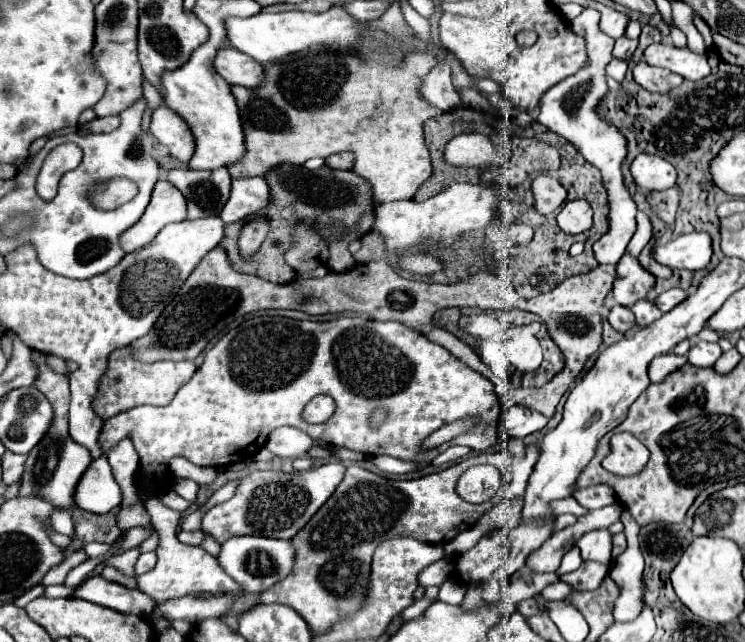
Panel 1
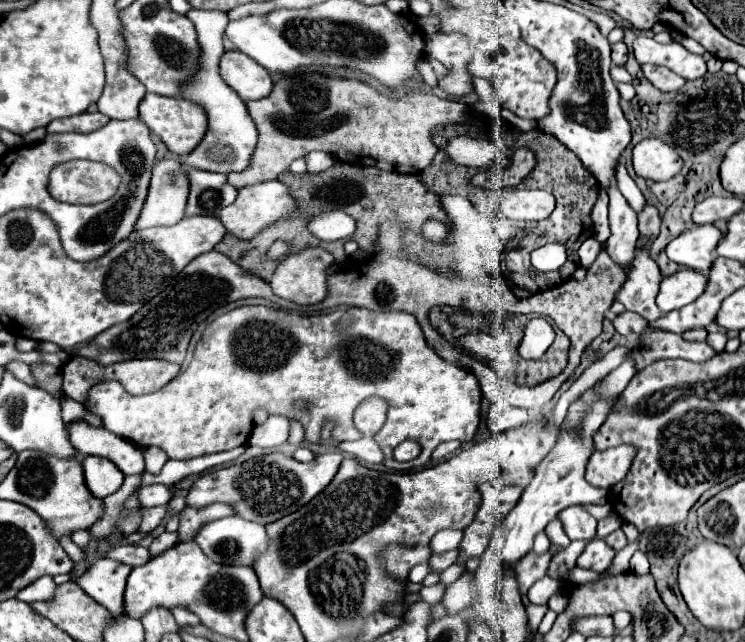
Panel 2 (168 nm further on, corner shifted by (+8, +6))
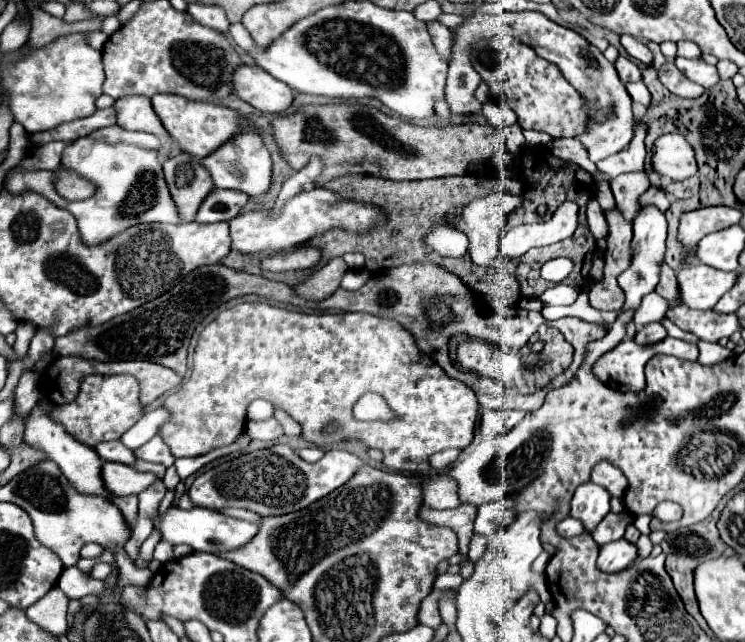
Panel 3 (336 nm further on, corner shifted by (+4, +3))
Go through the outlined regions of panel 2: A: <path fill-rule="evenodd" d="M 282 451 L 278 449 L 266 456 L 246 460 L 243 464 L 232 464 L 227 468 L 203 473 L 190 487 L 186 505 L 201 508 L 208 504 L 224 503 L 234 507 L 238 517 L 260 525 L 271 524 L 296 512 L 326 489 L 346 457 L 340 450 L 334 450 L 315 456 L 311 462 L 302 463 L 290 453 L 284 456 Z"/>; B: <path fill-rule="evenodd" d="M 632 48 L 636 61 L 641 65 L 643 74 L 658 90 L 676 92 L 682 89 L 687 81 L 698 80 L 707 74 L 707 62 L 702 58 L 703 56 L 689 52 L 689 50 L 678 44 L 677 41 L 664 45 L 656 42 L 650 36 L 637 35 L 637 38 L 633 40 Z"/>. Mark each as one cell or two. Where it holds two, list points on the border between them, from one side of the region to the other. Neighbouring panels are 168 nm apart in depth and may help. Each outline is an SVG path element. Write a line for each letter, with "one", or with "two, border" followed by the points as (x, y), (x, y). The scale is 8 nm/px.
A: one
B: two, border (641, 65), (644, 63), (664, 65), (679, 74), (686, 81)

